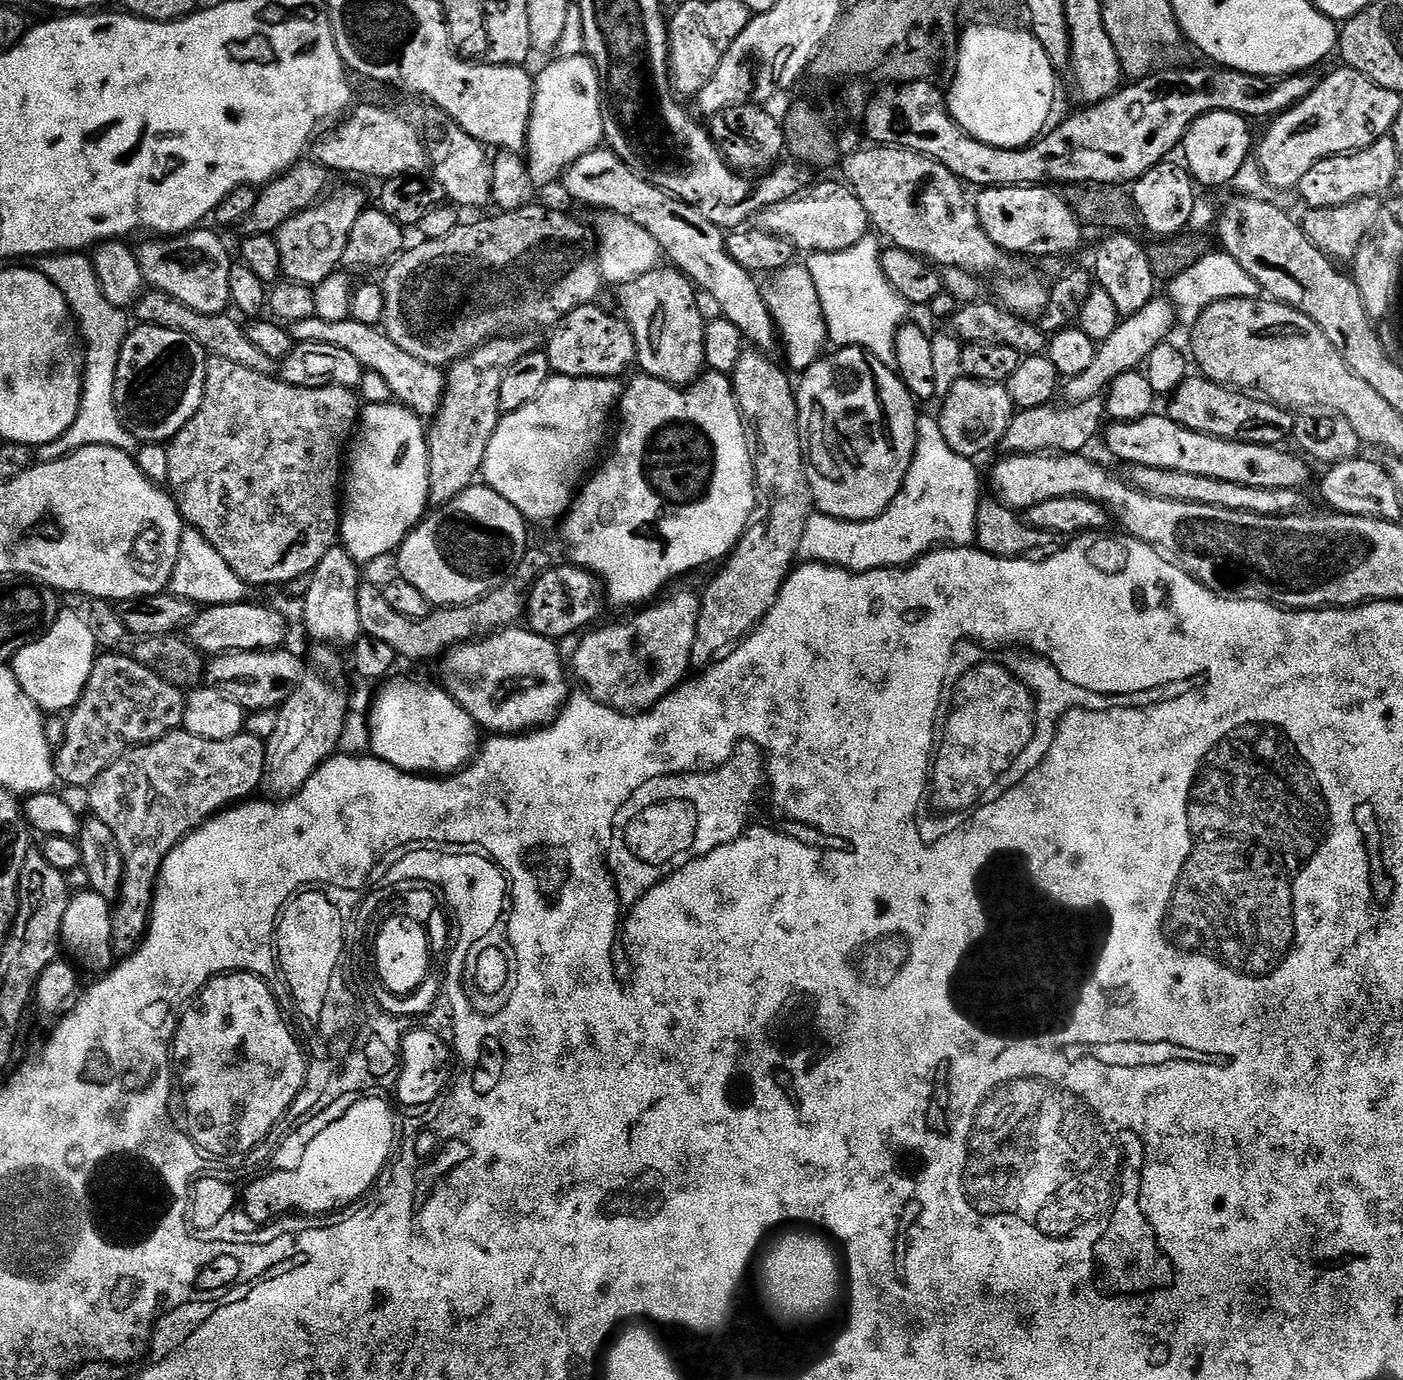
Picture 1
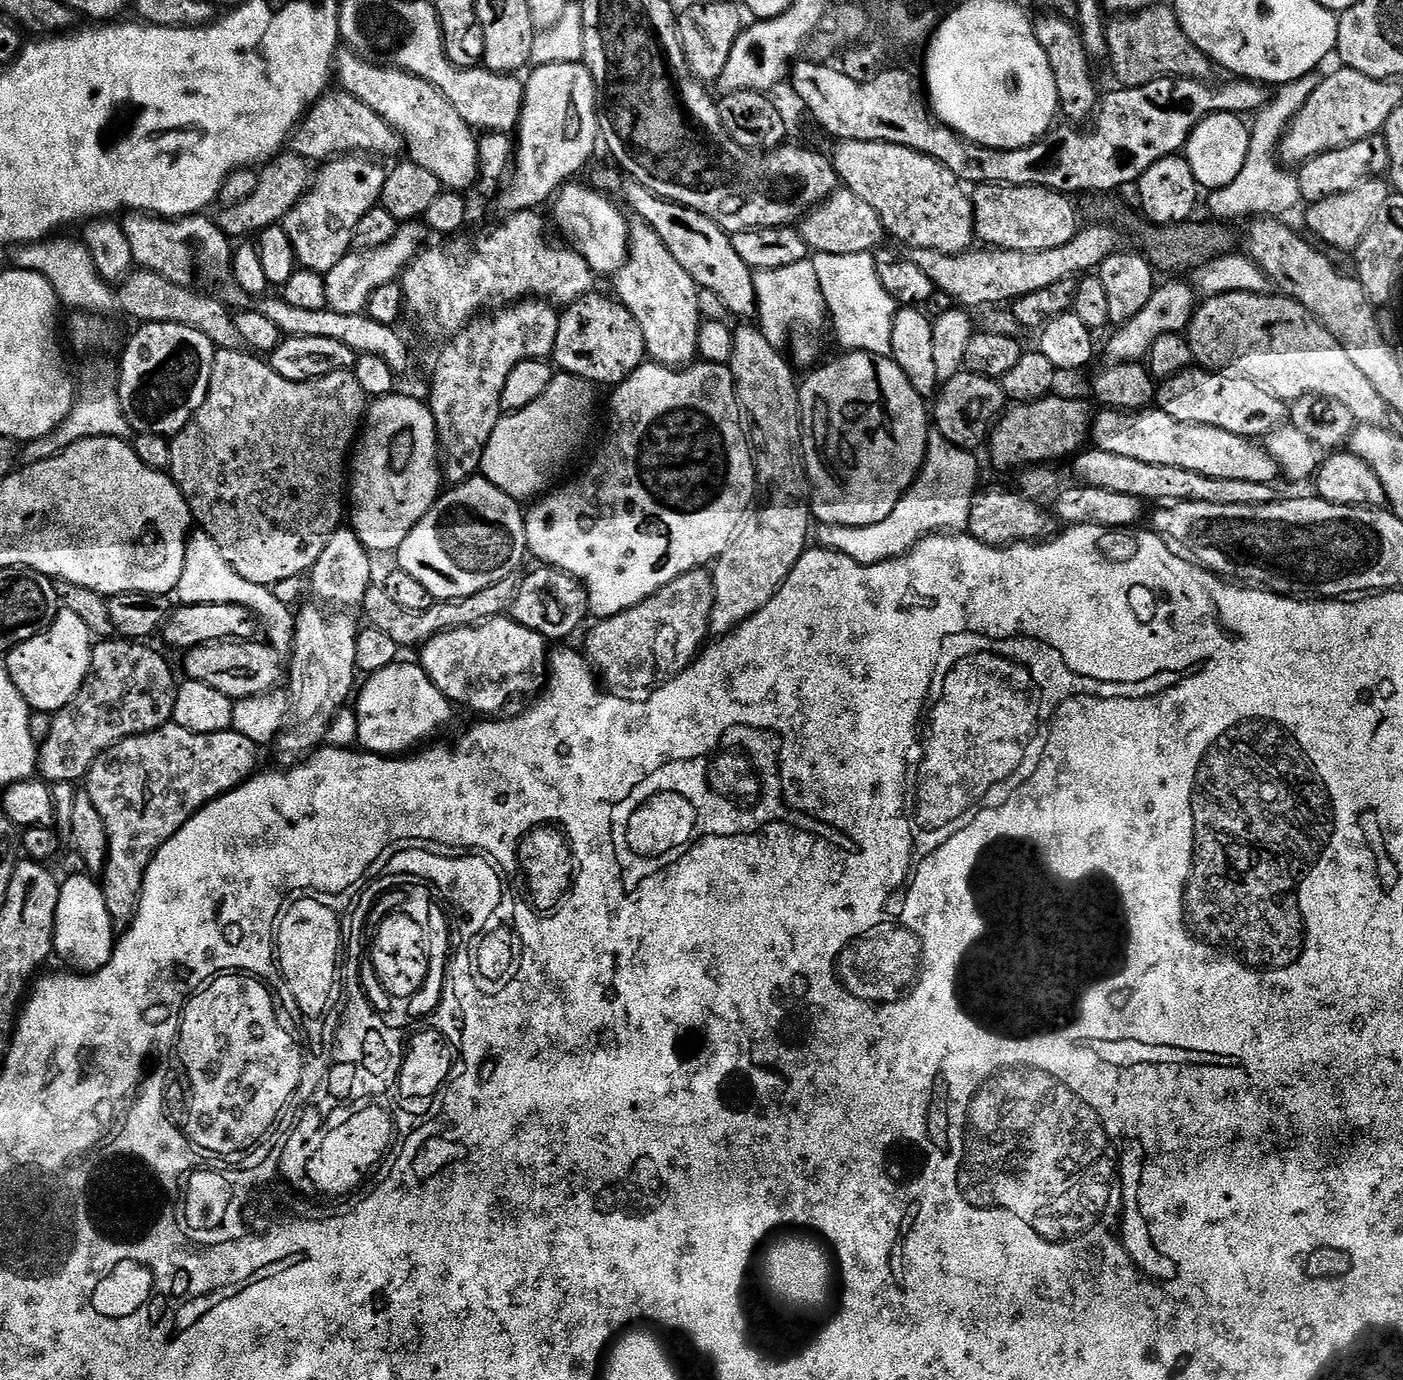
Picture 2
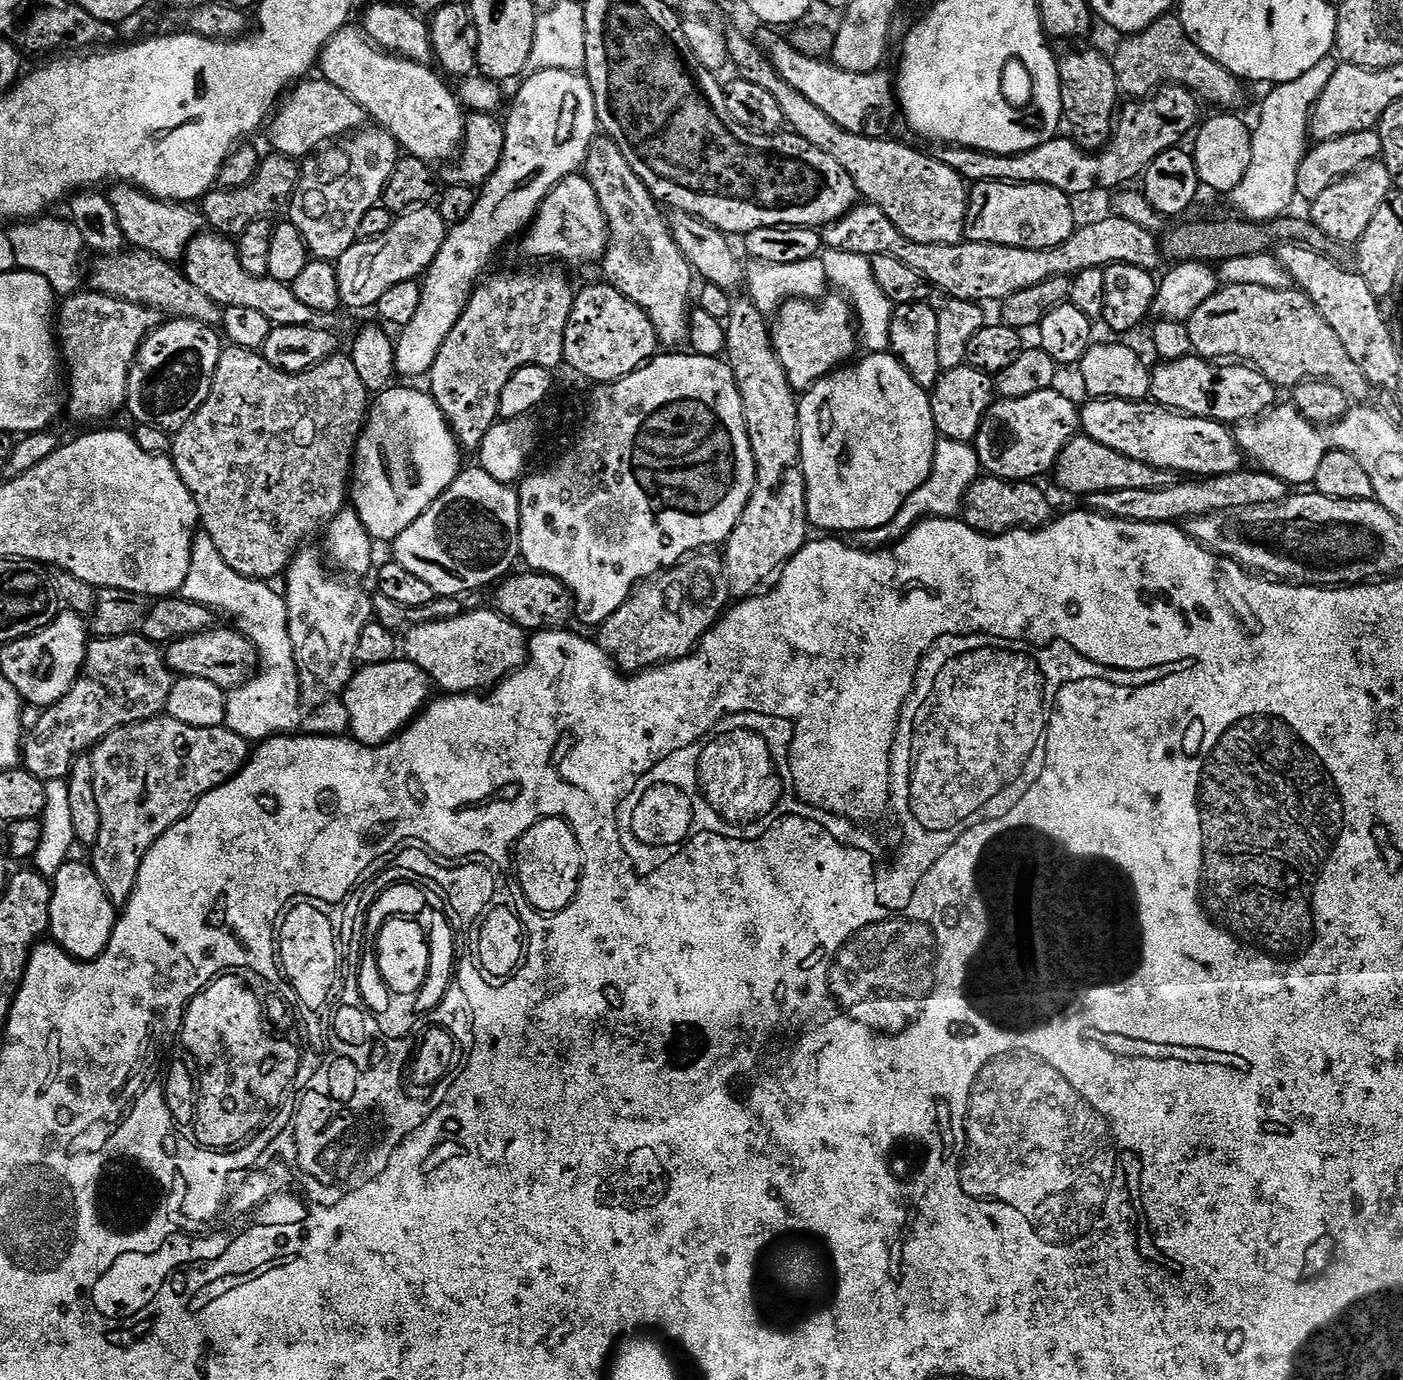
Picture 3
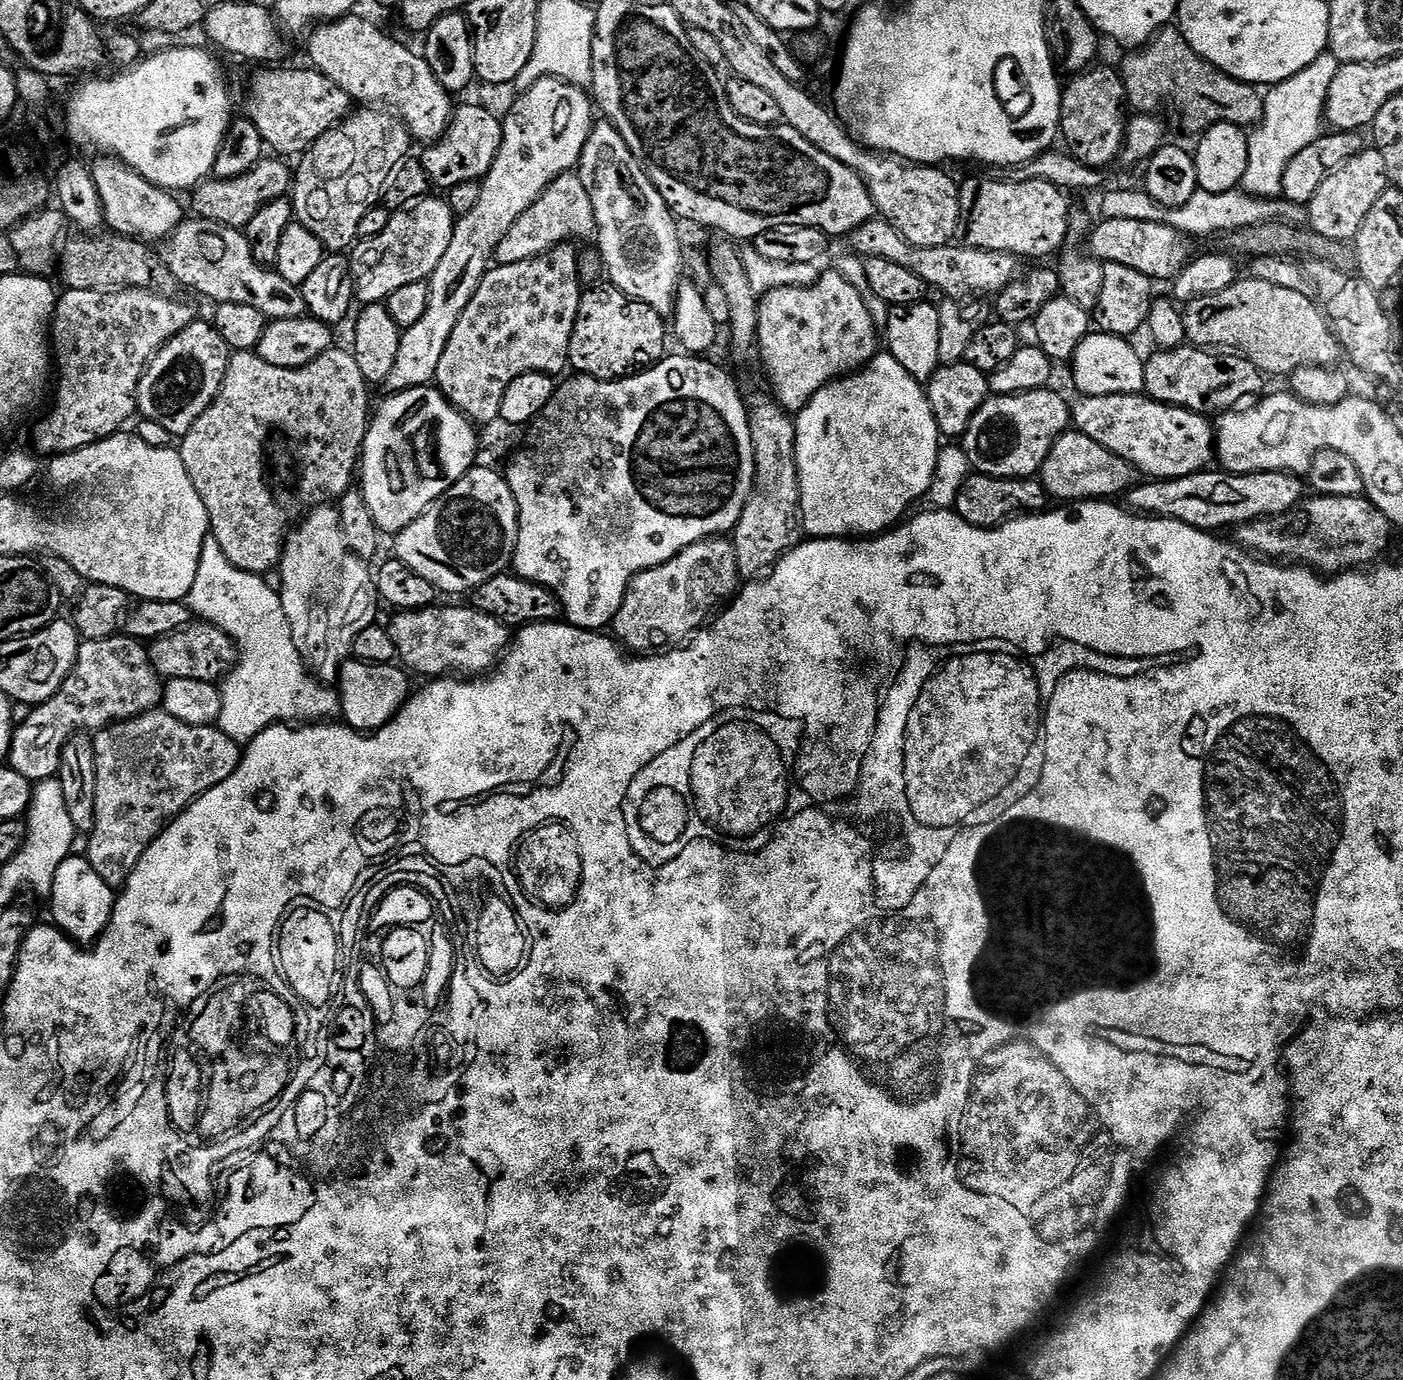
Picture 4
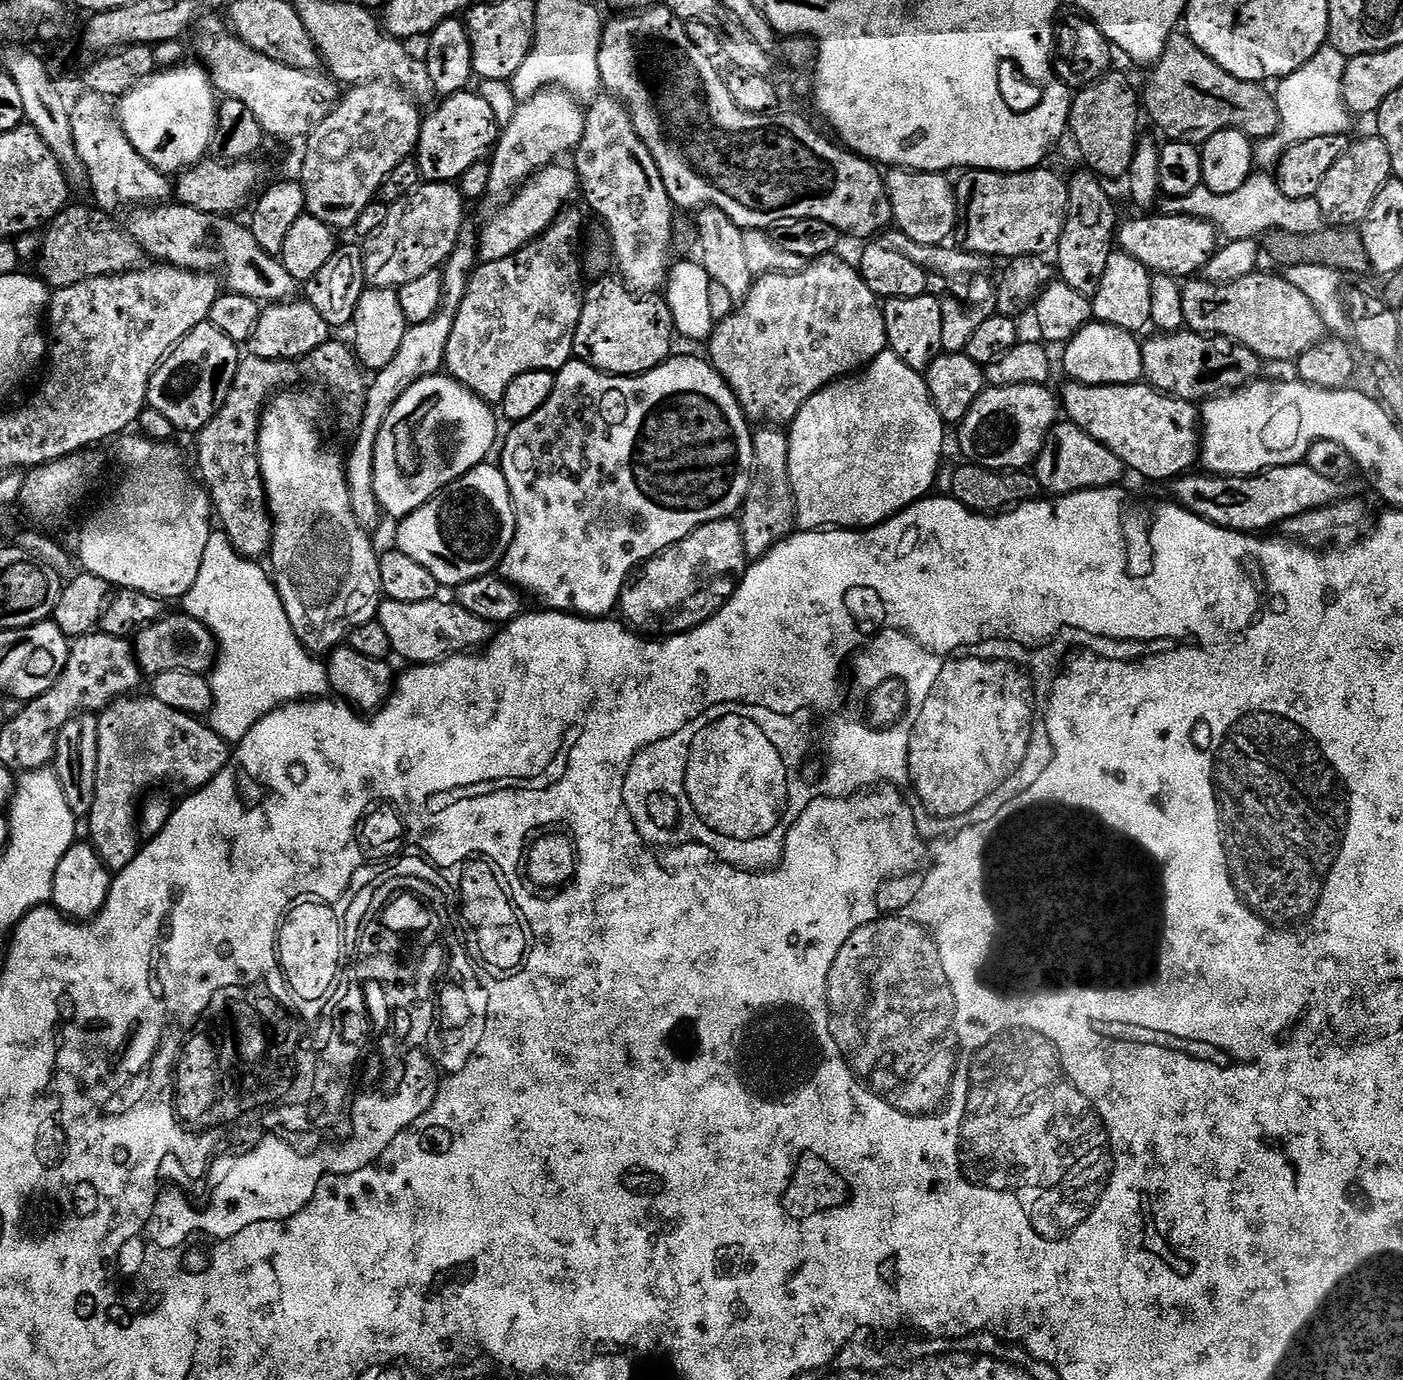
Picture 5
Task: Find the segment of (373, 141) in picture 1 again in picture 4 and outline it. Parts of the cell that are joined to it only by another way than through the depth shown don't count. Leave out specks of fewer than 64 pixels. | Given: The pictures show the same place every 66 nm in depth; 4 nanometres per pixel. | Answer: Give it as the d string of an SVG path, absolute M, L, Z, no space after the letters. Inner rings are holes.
M278 66L269 67L272 68L269 72L260 72L253 78L252 101L248 104L246 116L247 119L254 122L254 126L258 126L258 134L262 134L265 145L271 151L272 148L276 151L273 153L284 158L289 158L288 156L296 158L307 152L308 147L315 140L322 138L322 134L326 134L326 130L330 130L333 126L339 124L345 116L349 115L354 101L351 96L346 94L346 90L334 86L334 82L330 82L330 78L326 78L321 72L315 70L303 72L300 68L274 67Z

